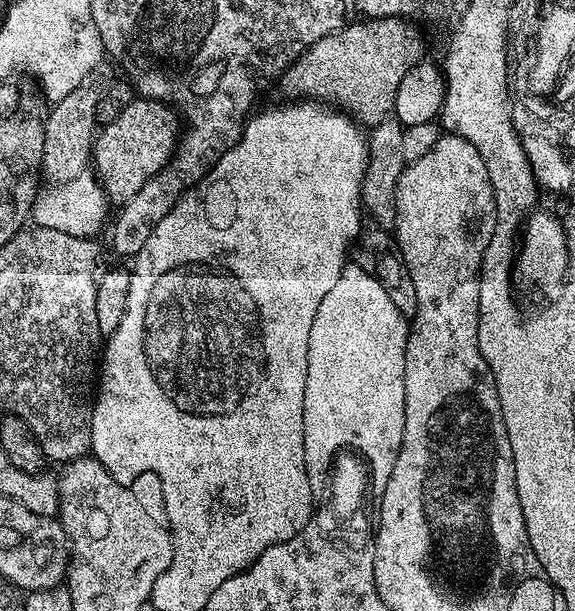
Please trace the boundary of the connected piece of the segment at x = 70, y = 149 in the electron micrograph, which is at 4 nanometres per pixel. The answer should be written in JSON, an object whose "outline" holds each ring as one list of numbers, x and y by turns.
{"outline":[[101,64,94,67,84,77,82,84,78,84,78,88,70,92,70,96,62,96,62,100,51,103,52,111,50,109,47,111,44,120,44,147,40,169,43,177,48,177,52,184,67,184,89,169,94,131,98,126,96,105,106,92,106,88,114,81,113,67,107,65]]}

